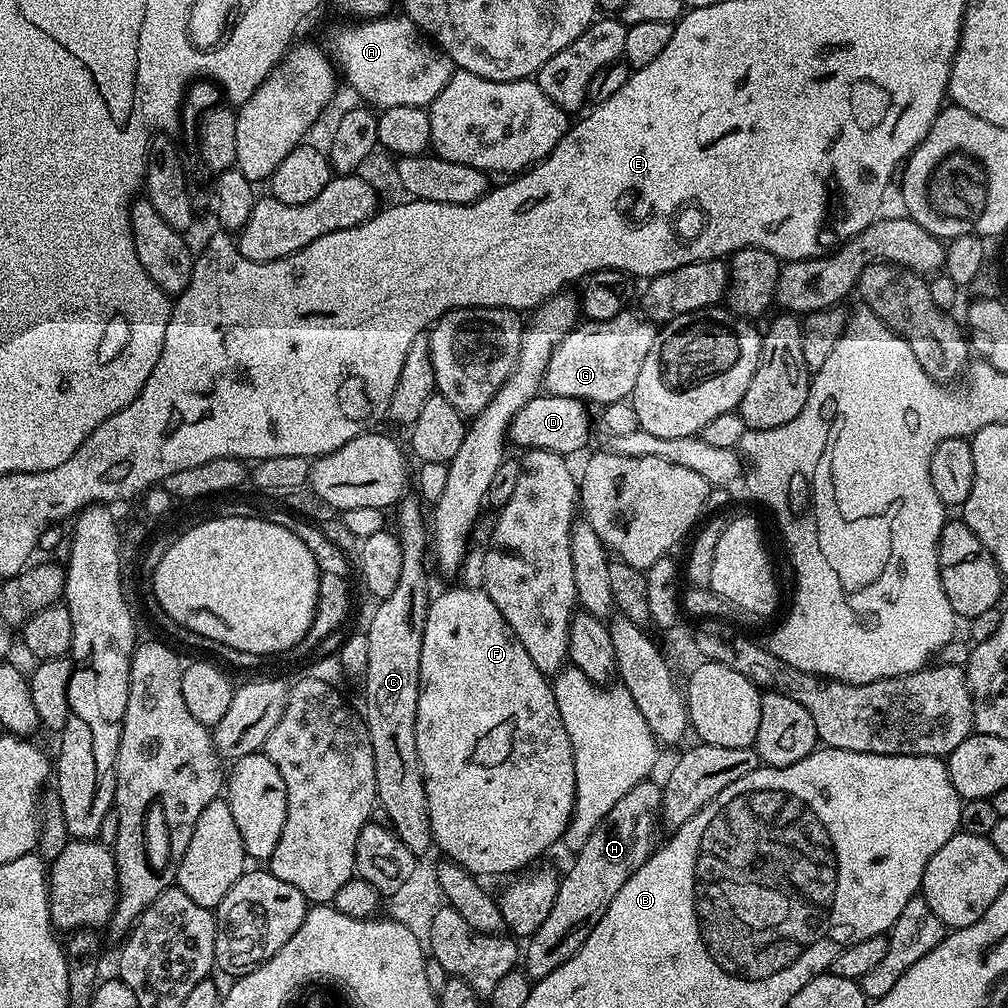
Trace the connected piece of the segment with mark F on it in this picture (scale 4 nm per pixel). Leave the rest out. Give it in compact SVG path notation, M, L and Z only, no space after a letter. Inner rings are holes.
M459 586L444 592L441 596L433 595L426 614L426 630L422 634L422 662L420 663L420 693L418 694L418 714L416 715L416 741L420 769L424 775L424 789L428 803L430 830L435 847L441 848L449 861L464 867L477 878L484 876L504 876L519 873L536 860L547 848L561 843L572 811L576 806L576 775L574 774L574 750L566 726L562 726L562 714L558 714L558 702L554 702L552 685L549 677L534 666L526 646L518 642L514 630L502 618L498 606L490 602L487 592L476 586Z

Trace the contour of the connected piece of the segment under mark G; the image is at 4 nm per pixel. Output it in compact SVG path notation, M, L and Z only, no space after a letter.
M625 310L612 320L588 320L568 332L560 340L544 372L542 386L547 395L578 398L597 406L628 400L636 391L642 362L646 362L646 354L650 354L658 331L653 321L640 316Z

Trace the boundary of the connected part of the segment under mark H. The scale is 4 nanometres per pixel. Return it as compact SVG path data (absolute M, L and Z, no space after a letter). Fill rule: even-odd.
M655 779L643 780L630 794L624 794L606 814L606 818L596 827L594 834L575 853L576 861L568 868L568 873L560 876L558 894L554 906L546 917L546 922L538 926L534 935L527 937L522 948L522 968L533 981L550 975L558 966L576 955L576 951L590 938L594 926L602 922L602 914L610 910L610 902L618 898L618 890L648 861L656 851L656 831L662 825L660 807L664 794Z

